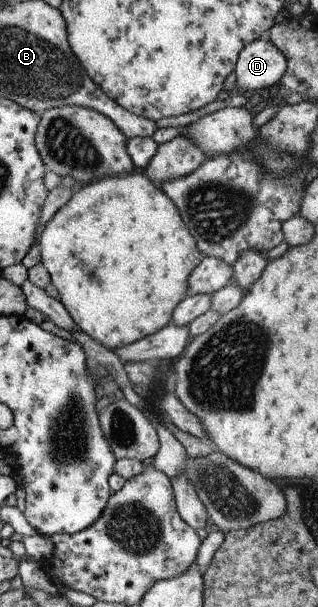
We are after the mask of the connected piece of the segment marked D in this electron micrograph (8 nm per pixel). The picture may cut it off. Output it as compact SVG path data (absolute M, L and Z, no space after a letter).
M264 36L248 43L235 62L236 84L245 92L263 91L286 72L285 56Z

